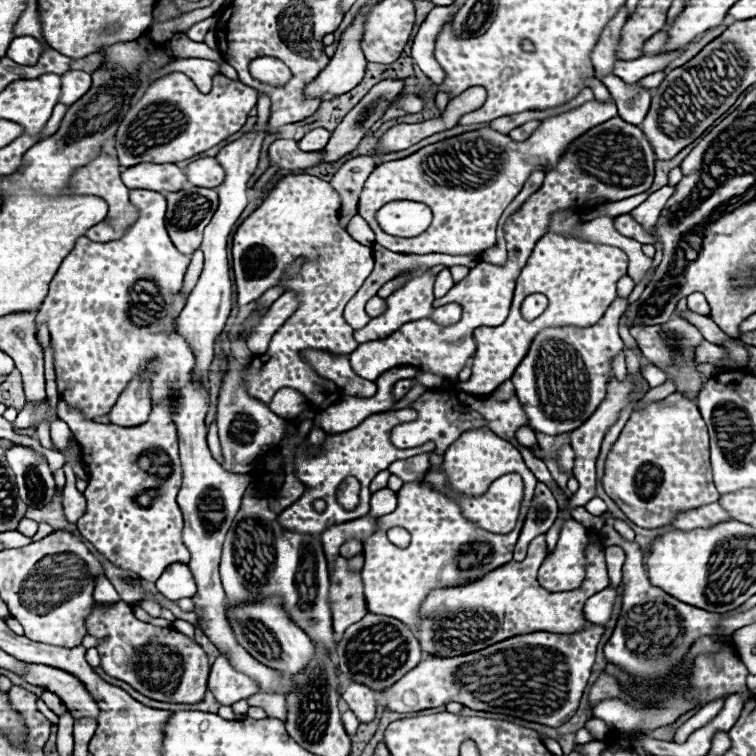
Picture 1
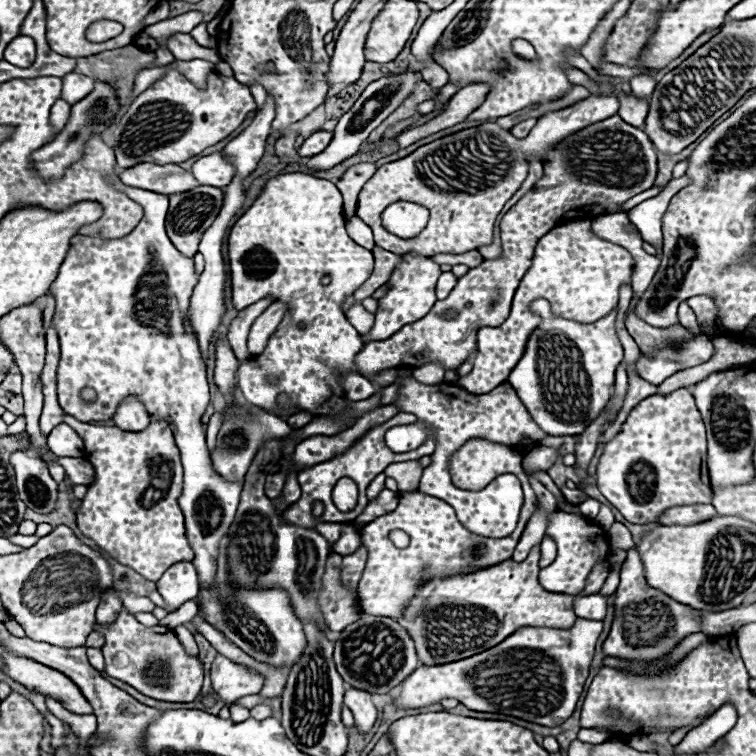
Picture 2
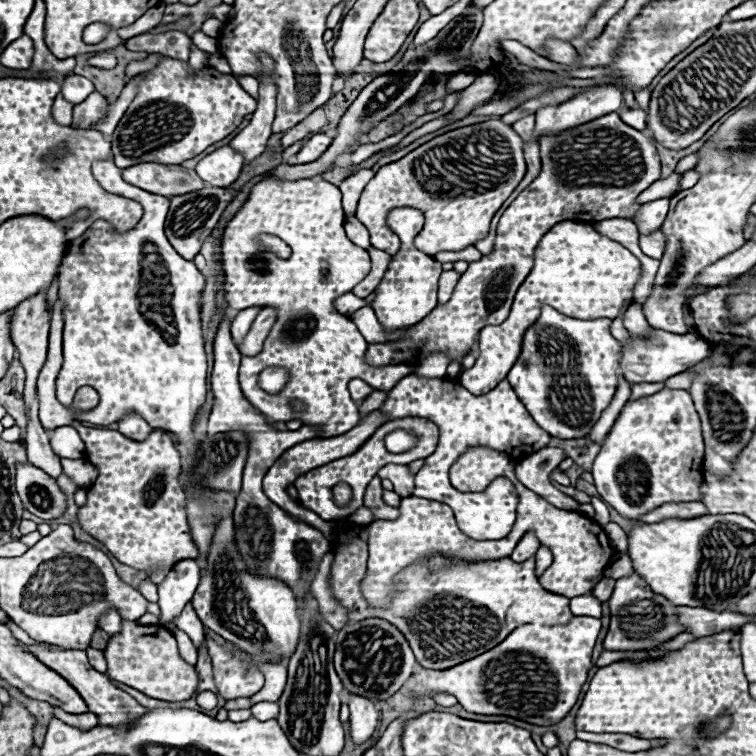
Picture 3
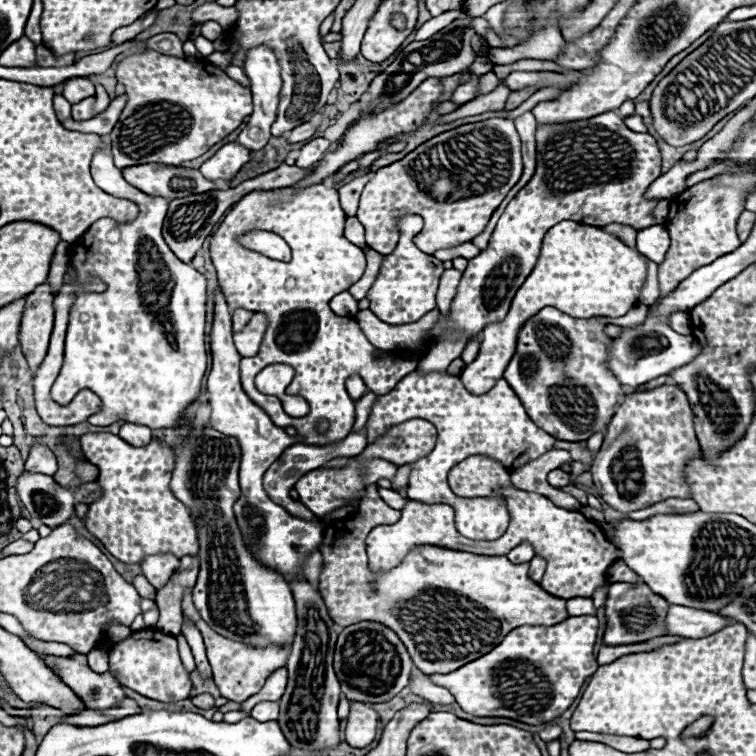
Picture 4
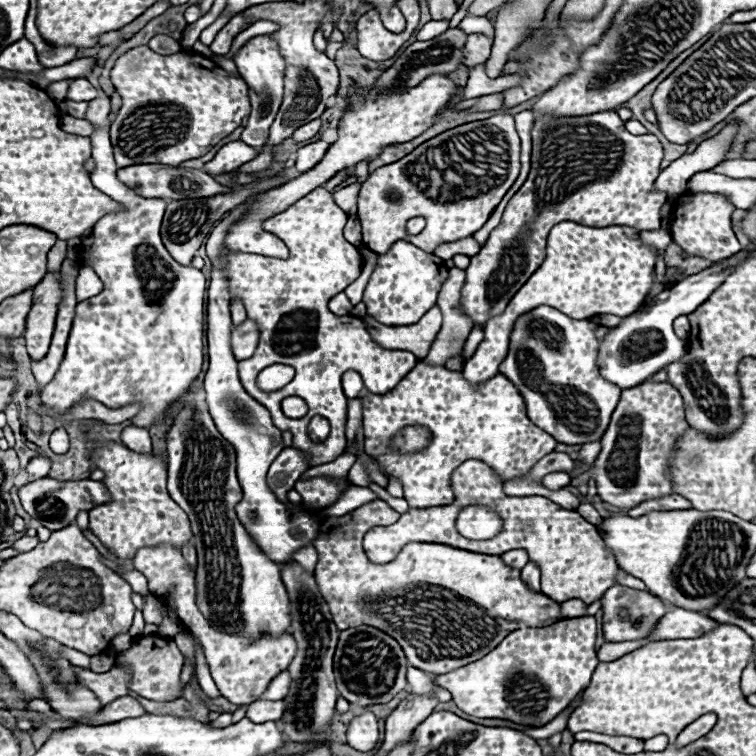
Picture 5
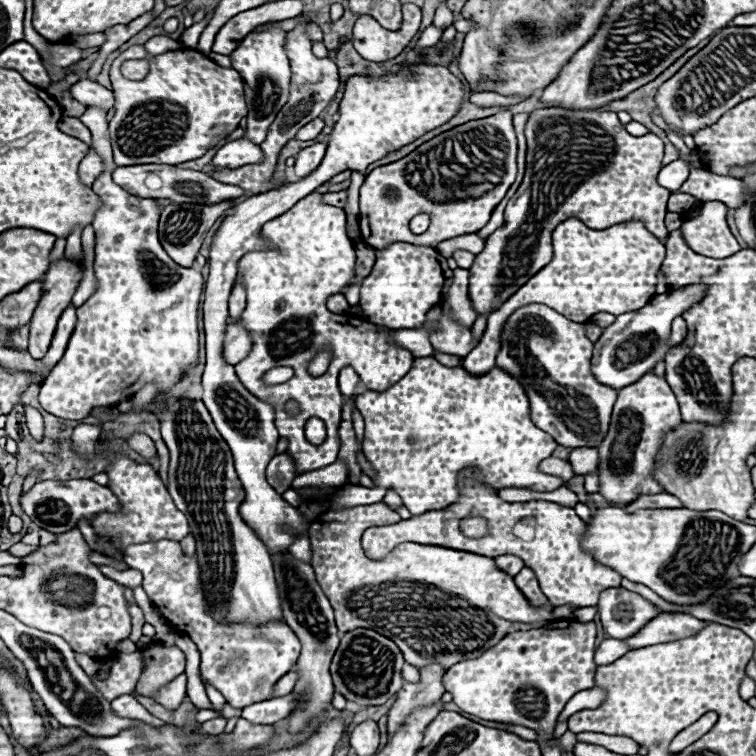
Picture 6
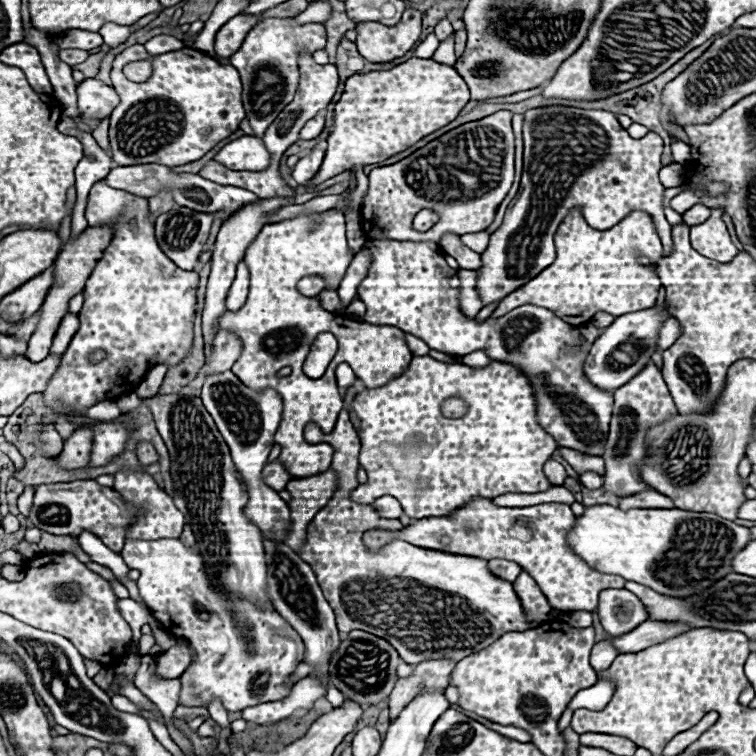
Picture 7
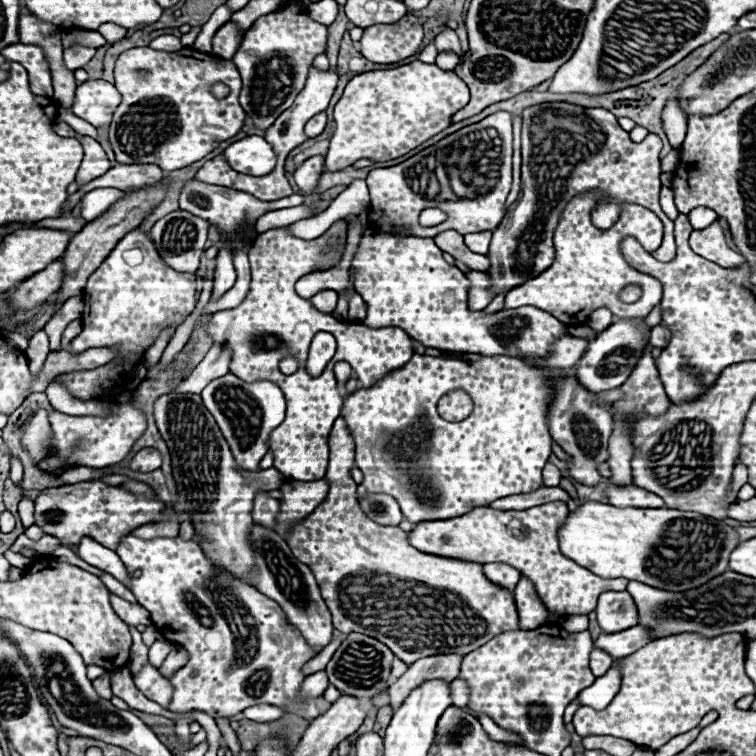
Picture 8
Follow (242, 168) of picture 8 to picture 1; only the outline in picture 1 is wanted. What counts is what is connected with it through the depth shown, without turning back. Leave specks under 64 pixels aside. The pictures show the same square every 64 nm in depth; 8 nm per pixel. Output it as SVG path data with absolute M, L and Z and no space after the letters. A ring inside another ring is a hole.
M200 158L186 166L186 176L192 186L216 188L224 180L224 170L214 158Z

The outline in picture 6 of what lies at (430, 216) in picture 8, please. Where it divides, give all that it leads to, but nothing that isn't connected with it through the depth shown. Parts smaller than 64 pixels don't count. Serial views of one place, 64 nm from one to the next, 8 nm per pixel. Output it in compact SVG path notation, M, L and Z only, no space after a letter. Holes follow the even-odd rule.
M420 214L420 216L414 216L414 218L410 220L410 230L412 230L414 234L422 234L422 232L428 228L428 224L430 224L430 218L428 218L426 214Z

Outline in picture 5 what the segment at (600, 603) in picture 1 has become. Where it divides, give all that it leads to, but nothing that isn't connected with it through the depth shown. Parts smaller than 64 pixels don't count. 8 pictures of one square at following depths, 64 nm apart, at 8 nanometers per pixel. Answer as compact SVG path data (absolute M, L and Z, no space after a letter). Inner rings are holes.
M574 598L574 600L568 600L562 604L562 614L564 614L564 618L578 618L578 616L586 614L586 608L588 608L586 602Z

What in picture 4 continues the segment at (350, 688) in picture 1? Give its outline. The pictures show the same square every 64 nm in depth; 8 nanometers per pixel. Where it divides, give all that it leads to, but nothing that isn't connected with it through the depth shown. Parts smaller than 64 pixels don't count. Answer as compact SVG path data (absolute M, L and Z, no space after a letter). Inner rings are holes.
M350 702L350 716L346 726L346 742L354 748L364 748L376 738L378 714L368 702Z

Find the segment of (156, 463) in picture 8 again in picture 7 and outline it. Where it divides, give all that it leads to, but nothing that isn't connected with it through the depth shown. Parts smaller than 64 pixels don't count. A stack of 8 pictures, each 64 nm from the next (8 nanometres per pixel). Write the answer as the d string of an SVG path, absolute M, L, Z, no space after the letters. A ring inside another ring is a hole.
M138 442L136 444L136 454L142 466L150 466L154 462L158 462L158 454L154 450L154 446L150 442Z

